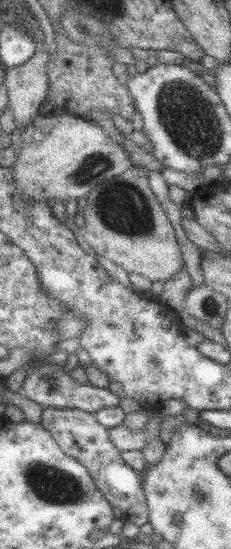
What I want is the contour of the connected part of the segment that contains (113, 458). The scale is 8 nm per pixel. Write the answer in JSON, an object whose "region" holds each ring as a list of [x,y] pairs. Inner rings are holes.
{"region":[[[46,407],[43,410],[42,425],[53,432],[53,438],[60,443],[65,454],[80,460],[88,467],[89,474],[113,506],[123,512],[123,519],[138,527],[149,523],[149,509],[143,488],[143,474],[131,468],[121,456],[121,451],[111,442],[109,429],[99,424],[96,413],[74,408]]]}

